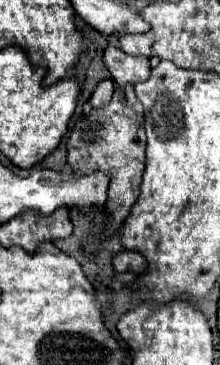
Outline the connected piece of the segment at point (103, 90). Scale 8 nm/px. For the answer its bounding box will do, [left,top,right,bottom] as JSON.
[90,80,114,108]

